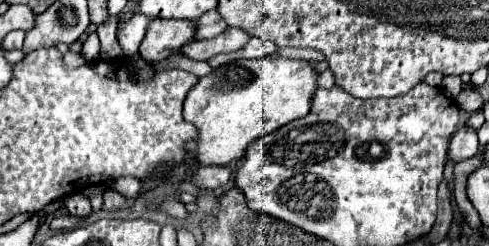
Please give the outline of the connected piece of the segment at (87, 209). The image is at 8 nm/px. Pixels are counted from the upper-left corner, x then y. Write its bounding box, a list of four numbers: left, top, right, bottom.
[65,193,91,217]

